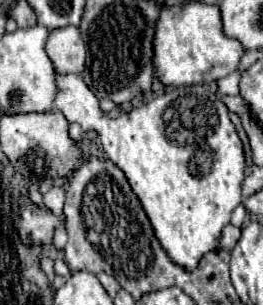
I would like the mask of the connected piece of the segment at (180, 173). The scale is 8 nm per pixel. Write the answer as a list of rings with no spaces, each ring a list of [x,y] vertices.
[[[57,74],[57,88],[59,94],[55,98],[55,108],[63,112],[67,122],[75,122],[83,130],[95,130],[99,134],[105,156],[125,172],[131,190],[137,194],[155,230],[155,238],[159,238],[159,244],[163,246],[171,262],[183,266],[183,270],[195,270],[199,258],[219,246],[223,226],[229,224],[233,208],[241,204],[245,154],[235,126],[229,120],[227,106],[207,86],[183,86],[165,92],[149,104],[133,108],[125,116],[109,118],[101,110],[99,98],[91,94],[89,86],[83,82],[81,76]]]

